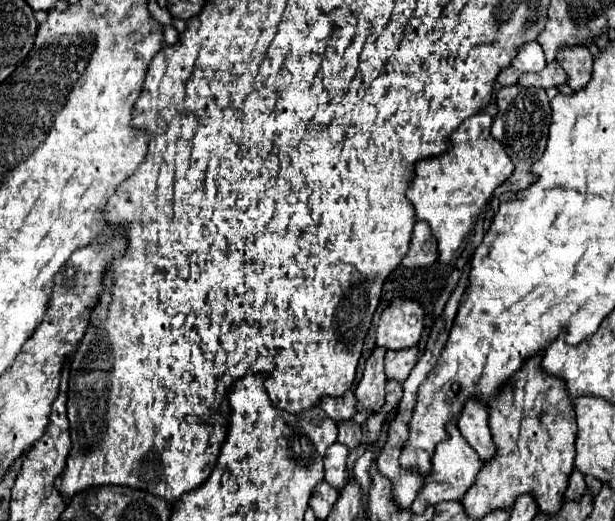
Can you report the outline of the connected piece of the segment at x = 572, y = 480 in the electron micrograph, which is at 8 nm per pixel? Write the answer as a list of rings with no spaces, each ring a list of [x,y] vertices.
[[[573,469],[571,475],[569,475],[569,485],[567,485],[565,497],[571,499],[571,501],[575,501],[575,499],[579,499],[579,497],[585,493],[585,487],[587,487],[587,485],[585,485],[583,475],[581,475],[577,469]]]

